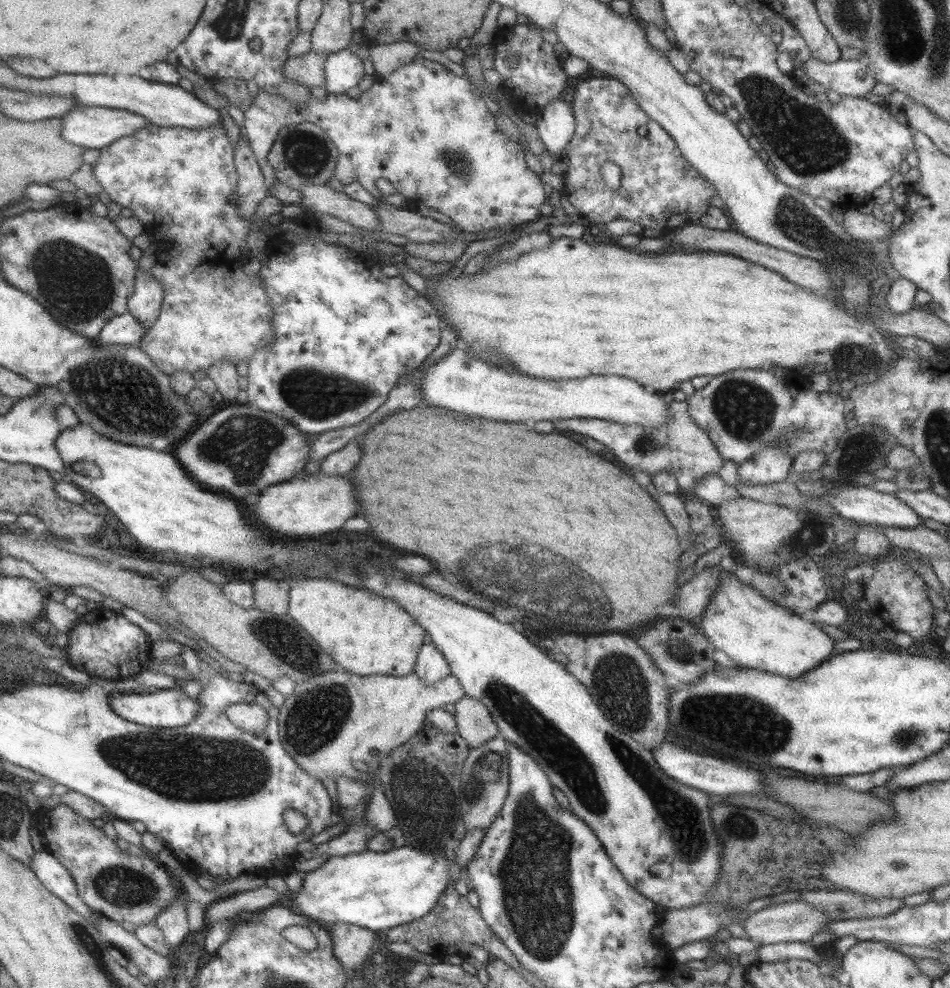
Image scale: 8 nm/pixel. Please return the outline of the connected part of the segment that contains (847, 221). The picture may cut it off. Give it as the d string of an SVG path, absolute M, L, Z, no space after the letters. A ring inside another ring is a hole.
M854 207L842 210L842 215L842 227L857 240L871 242L892 232L889 223L875 219L871 214L858 212Z

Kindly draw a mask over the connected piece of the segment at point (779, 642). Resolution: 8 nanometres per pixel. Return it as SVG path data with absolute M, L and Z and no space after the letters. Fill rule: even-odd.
M721 571L718 574L717 584L708 596L705 609L697 623L704 630L707 641L715 649L723 651L738 666L754 668L779 676L795 678L837 652L833 648L835 642L821 631L819 624L802 620L799 615L793 614L793 610L763 596L750 584L741 583L733 573L728 571Z

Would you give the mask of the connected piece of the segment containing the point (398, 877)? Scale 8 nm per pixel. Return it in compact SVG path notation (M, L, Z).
M403 846L385 853L365 850L343 857L328 857L319 868L301 875L303 883L297 892L292 892L291 908L296 914L326 927L331 924L351 924L378 931L401 923L410 923L425 916L437 904L437 898L447 882L453 883L459 878L461 869L455 865L453 856L455 856L453 846L450 850L447 848L435 853Z

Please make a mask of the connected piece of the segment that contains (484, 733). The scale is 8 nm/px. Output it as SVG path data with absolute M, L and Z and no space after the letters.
M469 696L455 702L452 715L456 722L456 733L465 740L468 748L481 746L498 732L489 711Z

